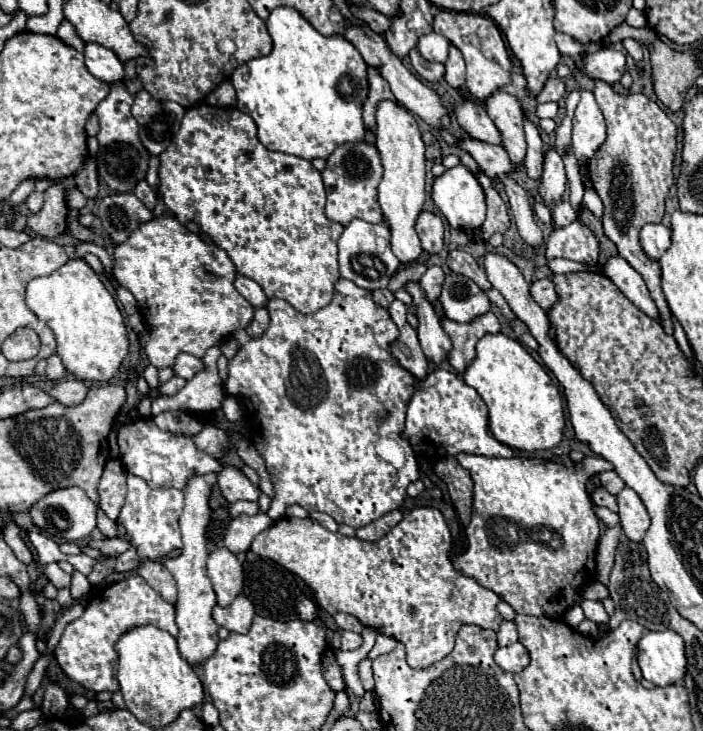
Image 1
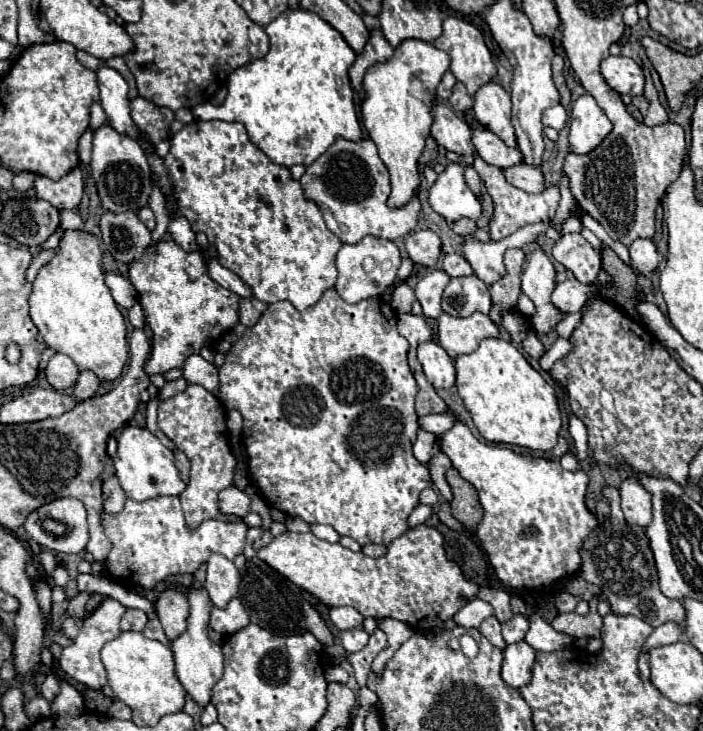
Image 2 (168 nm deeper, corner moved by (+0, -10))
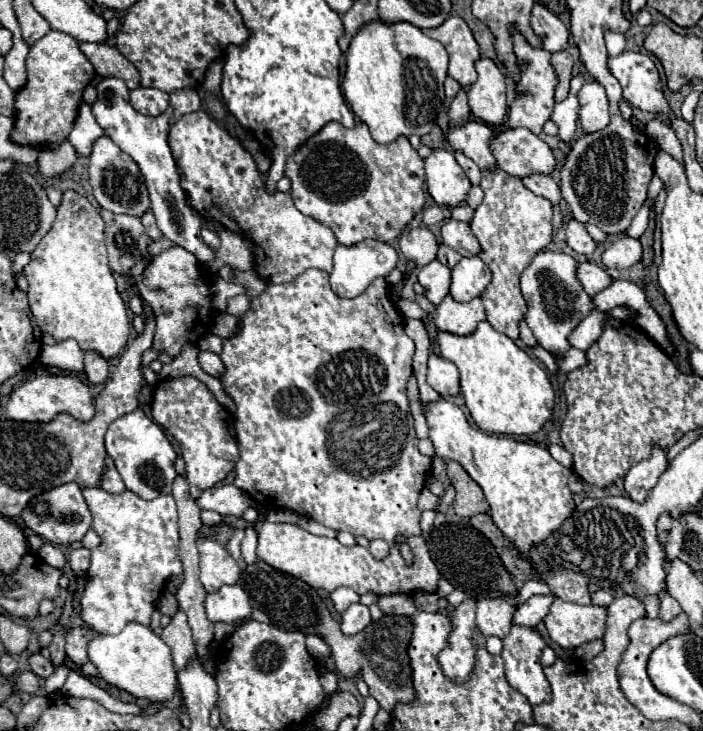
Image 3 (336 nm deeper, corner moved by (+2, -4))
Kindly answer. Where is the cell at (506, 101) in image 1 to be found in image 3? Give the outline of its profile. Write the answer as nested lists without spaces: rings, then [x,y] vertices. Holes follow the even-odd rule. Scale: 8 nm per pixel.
[[[480,58],[476,72],[476,82],[466,88],[468,106],[476,118],[500,126],[506,118],[506,78],[490,58]]]

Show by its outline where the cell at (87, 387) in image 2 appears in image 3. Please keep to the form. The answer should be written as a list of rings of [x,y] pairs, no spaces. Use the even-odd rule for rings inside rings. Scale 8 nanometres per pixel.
[[[86,352],[84,372],[92,384],[102,384],[108,378],[108,360],[98,352]]]

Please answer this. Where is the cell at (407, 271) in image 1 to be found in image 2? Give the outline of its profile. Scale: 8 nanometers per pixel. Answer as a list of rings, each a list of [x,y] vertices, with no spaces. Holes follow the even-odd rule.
[[[400,282],[400,284],[396,286],[396,290],[392,292],[390,304],[392,304],[392,308],[394,308],[396,312],[410,312],[412,302],[415,300],[414,290],[412,290],[406,282]]]

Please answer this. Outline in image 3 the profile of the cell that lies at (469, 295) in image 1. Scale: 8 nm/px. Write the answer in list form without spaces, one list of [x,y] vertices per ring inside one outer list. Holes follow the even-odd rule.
[[[462,258],[454,268],[452,268],[452,284],[450,284],[450,294],[458,302],[470,302],[476,296],[482,296],[484,288],[490,282],[490,272],[488,266],[478,258]]]

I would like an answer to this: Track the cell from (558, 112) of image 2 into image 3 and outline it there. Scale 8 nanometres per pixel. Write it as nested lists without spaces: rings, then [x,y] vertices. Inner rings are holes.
[[[582,74],[572,76],[570,80],[570,92],[566,96],[564,102],[554,106],[554,114],[552,120],[558,124],[560,128],[560,140],[562,142],[572,142],[574,134],[576,134],[576,120],[578,120],[578,92],[580,92],[580,82],[576,82],[576,78],[584,78]]]

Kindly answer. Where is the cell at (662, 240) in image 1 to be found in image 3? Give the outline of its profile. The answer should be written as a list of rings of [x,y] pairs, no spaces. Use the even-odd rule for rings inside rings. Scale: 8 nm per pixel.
[[[620,238],[612,242],[604,254],[602,264],[606,268],[630,268],[642,260],[642,244],[636,238]]]

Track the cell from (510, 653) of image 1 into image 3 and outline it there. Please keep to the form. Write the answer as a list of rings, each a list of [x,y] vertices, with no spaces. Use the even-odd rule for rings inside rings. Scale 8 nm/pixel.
[[[514,624],[512,630],[510,630],[510,634],[504,638],[502,658],[504,658],[504,668],[506,668],[508,684],[512,688],[516,688],[518,692],[522,692],[532,706],[552,700],[550,684],[548,684],[548,680],[544,676],[542,662],[540,662],[540,656],[542,656],[544,648],[546,648],[546,642],[542,640],[542,636],[534,628],[524,628],[524,626]]]

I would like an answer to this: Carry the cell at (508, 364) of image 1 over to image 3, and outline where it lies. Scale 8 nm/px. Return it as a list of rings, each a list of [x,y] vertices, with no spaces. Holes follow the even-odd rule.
[[[486,320],[468,336],[438,332],[438,348],[440,356],[460,370],[462,396],[478,428],[492,434],[530,436],[550,420],[554,390],[546,372]]]

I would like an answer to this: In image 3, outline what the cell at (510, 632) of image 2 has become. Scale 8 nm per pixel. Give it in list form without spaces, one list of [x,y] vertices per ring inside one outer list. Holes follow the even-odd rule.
[[[536,594],[536,596],[530,596],[524,604],[520,604],[516,608],[516,614],[514,614],[514,624],[520,624],[520,626],[530,626],[534,628],[538,622],[544,620],[544,616],[550,612],[550,604],[556,596],[554,594]]]

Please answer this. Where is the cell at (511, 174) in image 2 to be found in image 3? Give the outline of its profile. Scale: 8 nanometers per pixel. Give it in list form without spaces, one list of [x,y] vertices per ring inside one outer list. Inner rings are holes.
[[[534,174],[534,176],[528,176],[522,180],[524,186],[528,190],[532,190],[536,196],[542,196],[546,200],[550,200],[550,204],[556,208],[562,200],[562,192],[560,192],[560,186],[552,180],[552,176],[544,176],[544,174]]]

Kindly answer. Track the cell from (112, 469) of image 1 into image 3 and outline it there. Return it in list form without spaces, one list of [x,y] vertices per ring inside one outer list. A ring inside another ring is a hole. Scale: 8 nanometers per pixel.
[[[108,468],[104,474],[102,474],[102,484],[100,484],[106,492],[112,492],[112,494],[120,494],[126,490],[120,474],[116,468]]]

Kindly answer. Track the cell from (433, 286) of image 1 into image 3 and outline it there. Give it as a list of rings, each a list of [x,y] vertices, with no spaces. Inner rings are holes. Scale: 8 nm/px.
[[[432,260],[428,266],[424,266],[418,274],[418,282],[424,288],[424,296],[432,304],[440,304],[442,298],[448,294],[450,288],[450,268],[440,264],[438,260]]]

